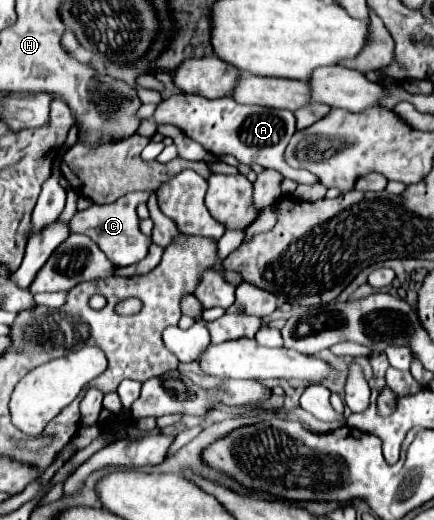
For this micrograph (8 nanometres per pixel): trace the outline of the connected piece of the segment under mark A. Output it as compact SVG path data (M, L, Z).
M174 94L158 104L154 120L156 124L172 124L180 128L186 136L202 144L212 154L232 154L240 160L240 164L260 164L264 168L280 170L286 178L292 178L300 184L320 182L314 174L306 170L294 170L284 162L284 150L288 146L288 140L296 132L294 114L288 110L276 110L266 106L240 106L228 96L208 100L194 94Z

